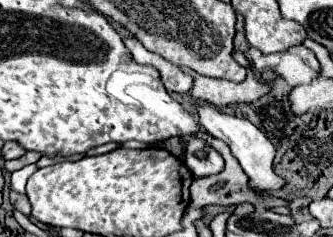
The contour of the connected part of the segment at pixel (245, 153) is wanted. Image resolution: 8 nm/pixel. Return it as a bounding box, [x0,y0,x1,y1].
[198,107,284,191]

